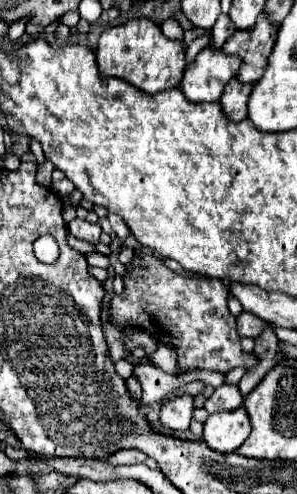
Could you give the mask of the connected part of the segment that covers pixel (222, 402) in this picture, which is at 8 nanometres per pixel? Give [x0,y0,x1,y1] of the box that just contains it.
[205,384,243,414]

